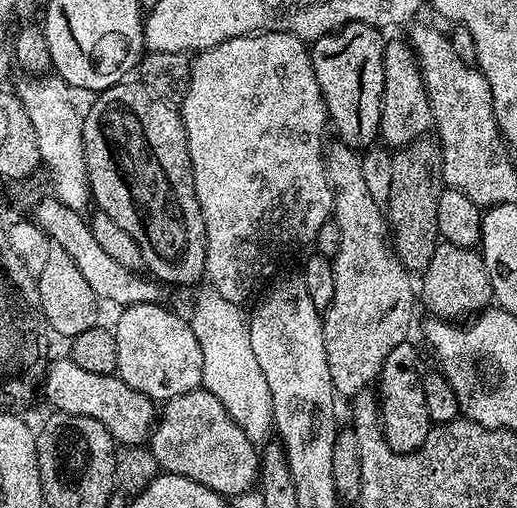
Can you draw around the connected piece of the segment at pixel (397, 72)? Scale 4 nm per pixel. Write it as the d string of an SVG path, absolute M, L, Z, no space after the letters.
M394 38L382 47L384 56L384 92L378 132L381 141L390 148L401 148L412 144L417 138L427 137L434 125L428 92L424 88L424 76L418 57L409 41Z

